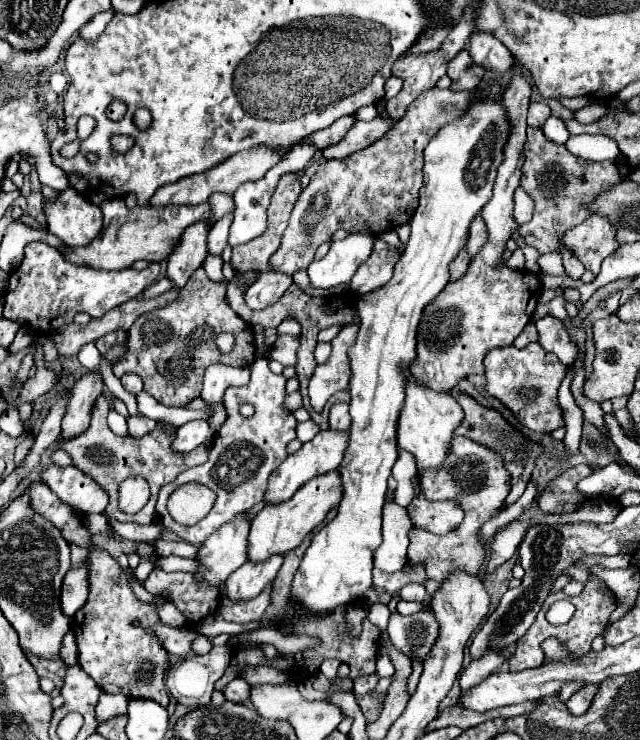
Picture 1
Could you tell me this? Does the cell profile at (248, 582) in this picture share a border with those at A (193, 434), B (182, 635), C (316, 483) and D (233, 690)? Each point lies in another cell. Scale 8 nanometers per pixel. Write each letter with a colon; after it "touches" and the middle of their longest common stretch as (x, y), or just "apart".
A: apart
B: apart
C: touches (266, 559)
D: apart

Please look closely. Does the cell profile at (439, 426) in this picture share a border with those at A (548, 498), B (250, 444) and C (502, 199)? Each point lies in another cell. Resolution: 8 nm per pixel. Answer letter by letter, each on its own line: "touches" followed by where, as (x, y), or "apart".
A: apart
B: apart
C: touches (425, 385)

